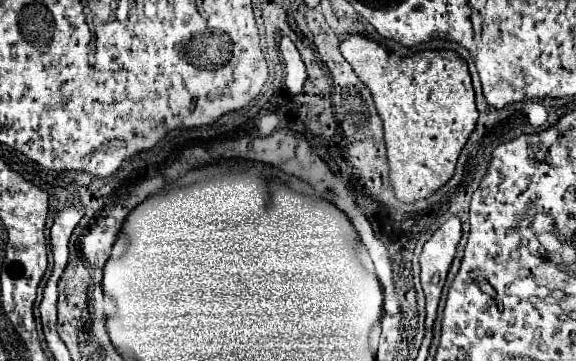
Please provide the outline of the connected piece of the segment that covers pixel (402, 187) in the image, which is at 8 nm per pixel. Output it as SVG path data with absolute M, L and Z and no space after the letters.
M347 34L341 40L341 54L371 90L383 120L395 196L403 202L431 196L453 176L461 148L479 118L467 62L453 50L421 50L413 56L391 54L383 44L363 34Z

